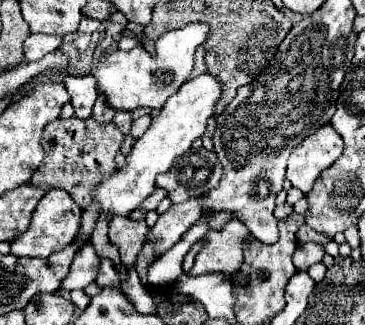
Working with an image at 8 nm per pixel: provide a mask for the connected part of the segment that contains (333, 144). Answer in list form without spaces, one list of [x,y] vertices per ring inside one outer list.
[[[321,126],[291,152],[287,164],[287,180],[303,194],[309,194],[319,174],[341,156],[341,150],[343,140],[333,130],[333,126]]]

